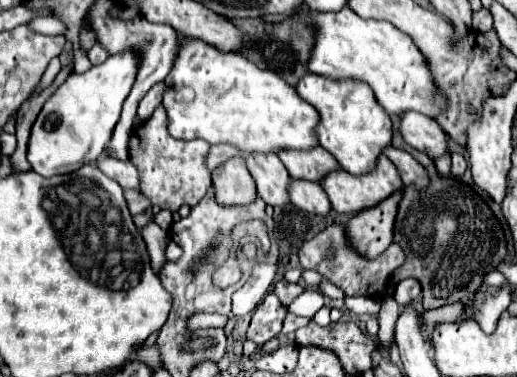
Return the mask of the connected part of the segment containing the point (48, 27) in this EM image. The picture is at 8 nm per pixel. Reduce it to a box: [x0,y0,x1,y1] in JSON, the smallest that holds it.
[28,18,66,34]

